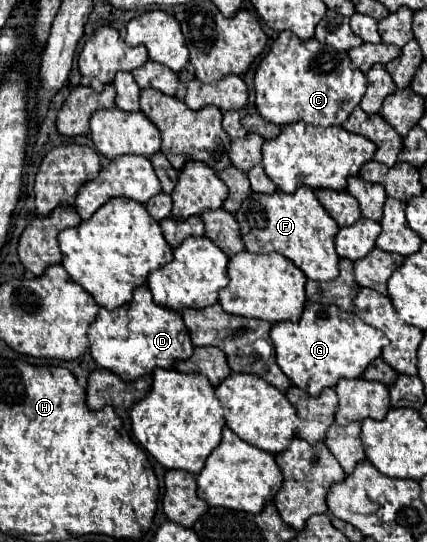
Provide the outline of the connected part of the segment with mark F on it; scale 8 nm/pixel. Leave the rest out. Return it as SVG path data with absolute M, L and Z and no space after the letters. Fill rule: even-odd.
M302 187L302 189L298 189L296 193L290 193L290 195L286 195L282 191L276 191L272 195L254 193L238 209L236 221L240 223L242 239L244 239L244 245L246 245L248 251L252 251L252 253L272 253L272 251L276 251L276 253L288 257L312 281L332 281L332 279L338 277L338 273L340 273L338 271L340 257L338 257L336 247L334 247L334 237L340 231L340 227L328 215L328 211L320 205L320 201L316 199L316 195L314 195L314 191L310 187Z

